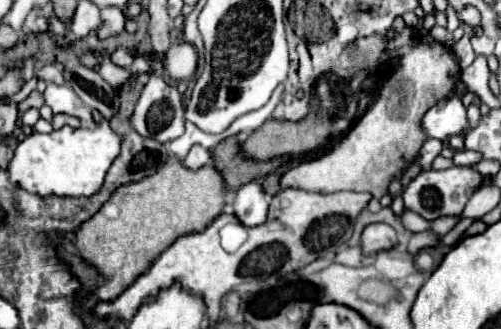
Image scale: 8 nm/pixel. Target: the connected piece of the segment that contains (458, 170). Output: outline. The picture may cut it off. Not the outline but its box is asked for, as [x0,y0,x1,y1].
[403,166,483,220]

